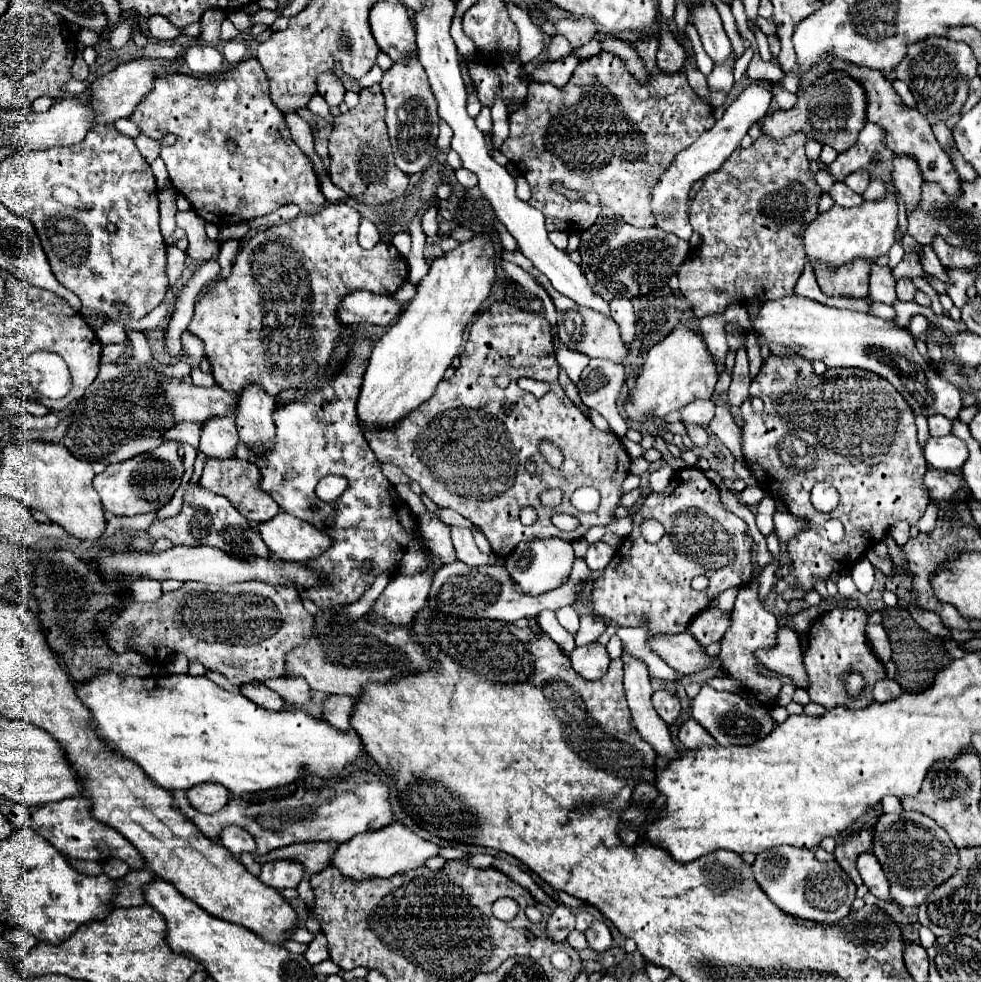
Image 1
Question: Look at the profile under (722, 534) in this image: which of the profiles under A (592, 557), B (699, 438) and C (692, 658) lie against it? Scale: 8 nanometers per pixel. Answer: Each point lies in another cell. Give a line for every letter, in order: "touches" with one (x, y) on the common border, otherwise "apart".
A: touches (610, 561)
B: apart
C: touches (668, 634)

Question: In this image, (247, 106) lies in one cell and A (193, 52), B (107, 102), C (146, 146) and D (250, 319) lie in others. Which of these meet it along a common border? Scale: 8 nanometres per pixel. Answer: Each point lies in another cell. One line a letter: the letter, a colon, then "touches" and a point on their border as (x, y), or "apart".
A: touches (209, 75)
B: touches (146, 93)
C: touches (150, 137)
D: touches (314, 212)

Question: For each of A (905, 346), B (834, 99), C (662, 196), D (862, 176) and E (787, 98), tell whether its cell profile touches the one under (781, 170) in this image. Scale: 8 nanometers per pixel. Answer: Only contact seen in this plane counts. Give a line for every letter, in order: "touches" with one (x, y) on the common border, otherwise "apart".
A: touches (776, 298)
B: touches (786, 136)
C: touches (722, 164)
D: apart
E: apart

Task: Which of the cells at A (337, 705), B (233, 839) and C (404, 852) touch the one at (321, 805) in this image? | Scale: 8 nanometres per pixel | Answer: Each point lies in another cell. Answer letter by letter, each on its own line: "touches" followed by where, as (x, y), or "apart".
A: apart
B: touches (240, 828)
C: touches (365, 832)

